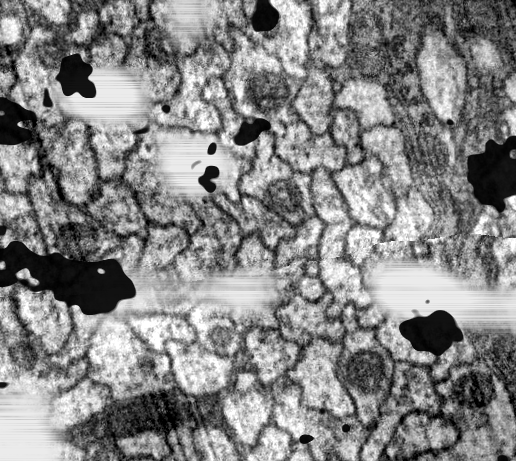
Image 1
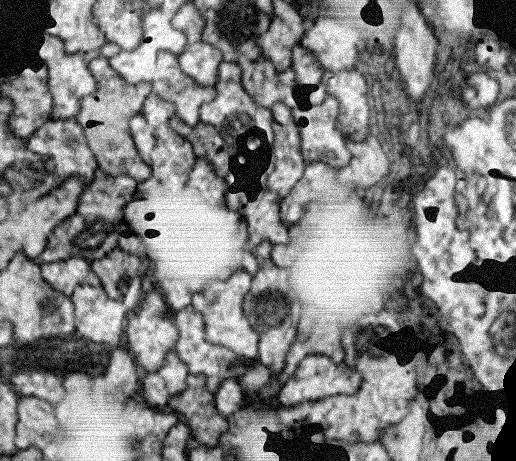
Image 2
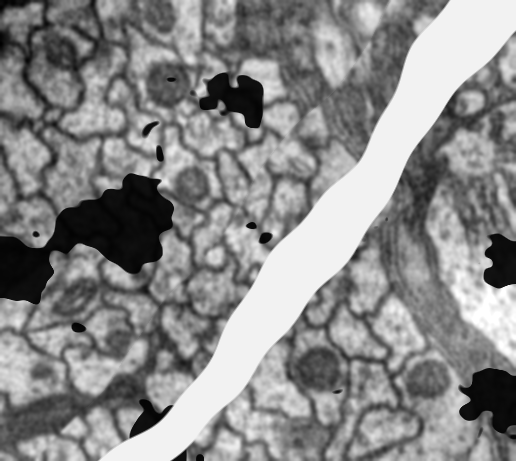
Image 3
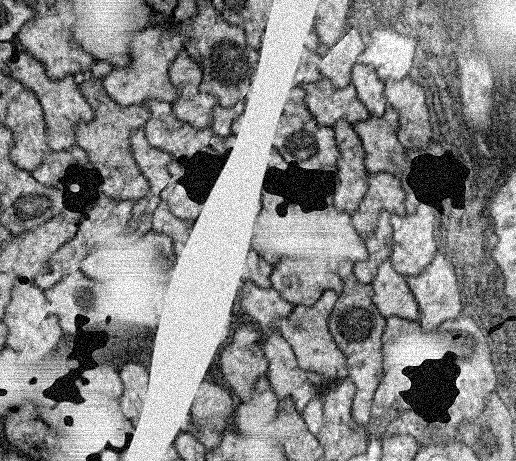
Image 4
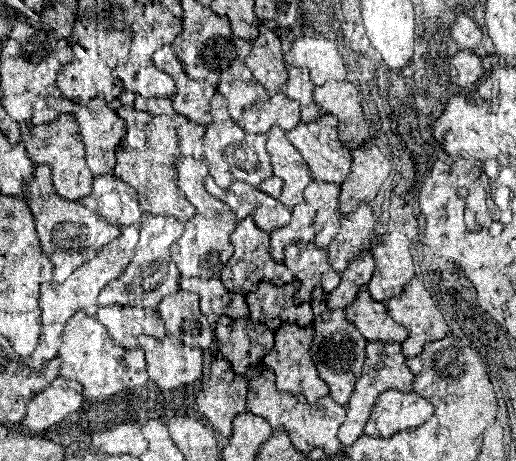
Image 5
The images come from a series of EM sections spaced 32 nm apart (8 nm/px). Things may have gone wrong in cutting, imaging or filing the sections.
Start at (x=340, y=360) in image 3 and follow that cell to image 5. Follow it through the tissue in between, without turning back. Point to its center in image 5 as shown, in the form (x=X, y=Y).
(x=339, y=350)

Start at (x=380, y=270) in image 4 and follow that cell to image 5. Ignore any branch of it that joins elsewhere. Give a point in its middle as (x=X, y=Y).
(x=372, y=319)

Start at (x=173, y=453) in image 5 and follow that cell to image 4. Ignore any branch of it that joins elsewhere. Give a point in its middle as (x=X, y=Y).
(x=137, y=401)

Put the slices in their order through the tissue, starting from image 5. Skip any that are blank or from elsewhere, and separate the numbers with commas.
5, 1, 3, 2, 4

